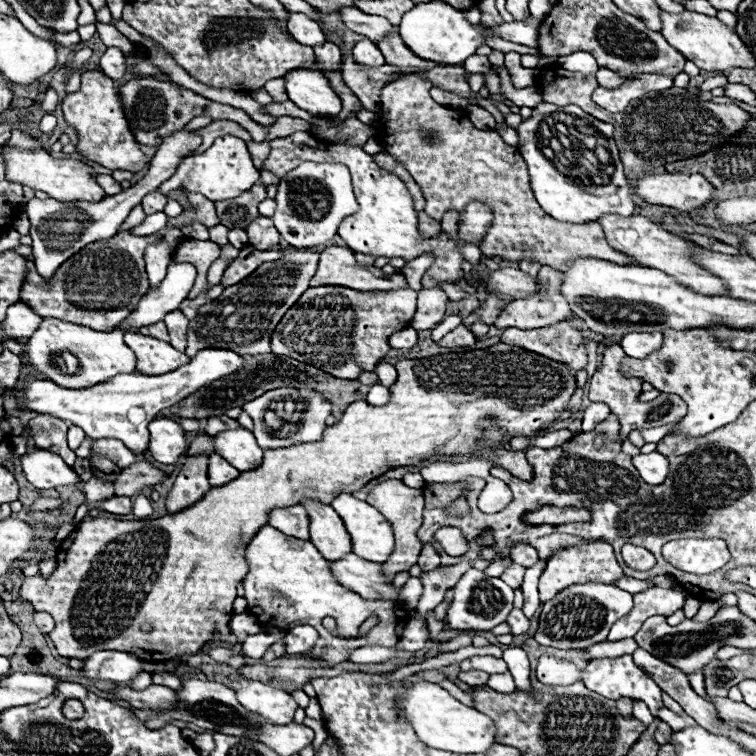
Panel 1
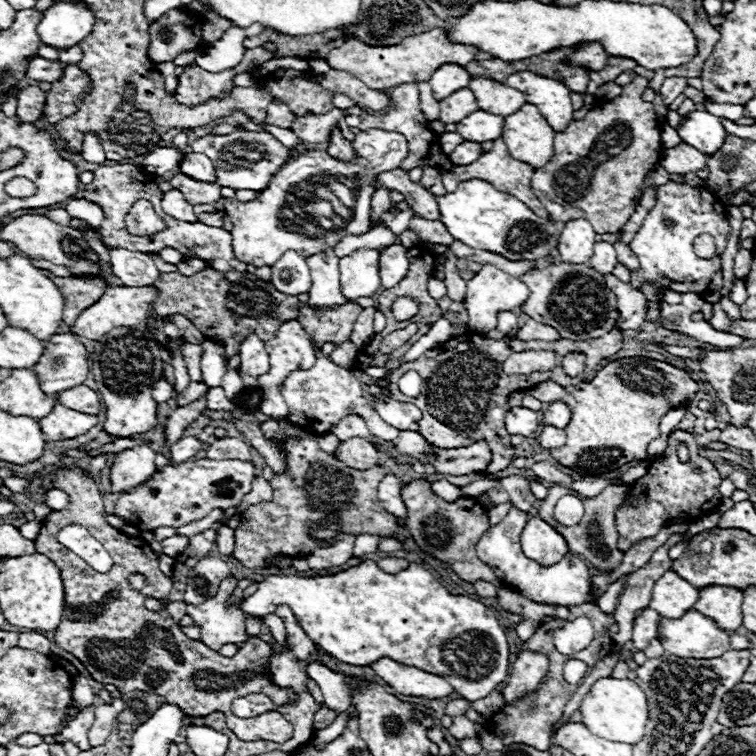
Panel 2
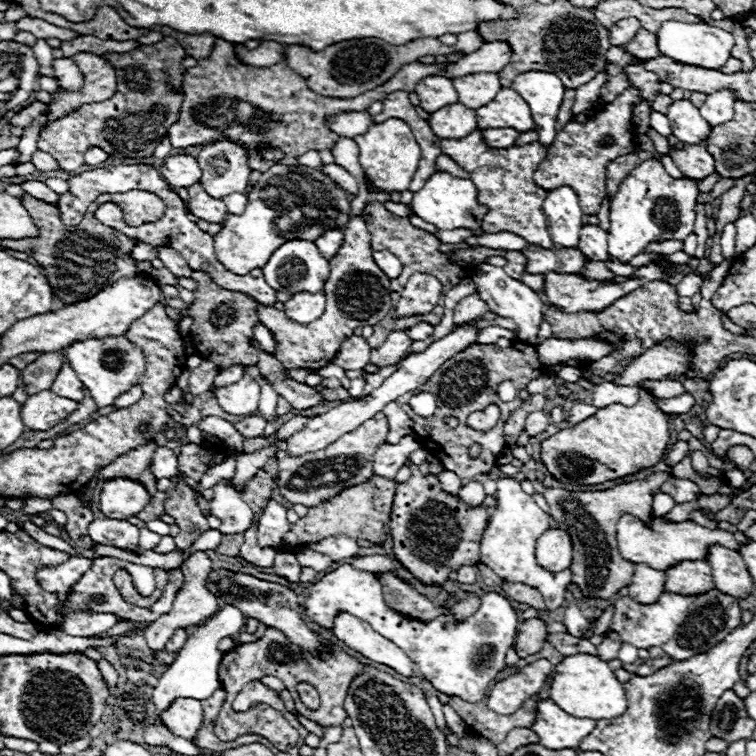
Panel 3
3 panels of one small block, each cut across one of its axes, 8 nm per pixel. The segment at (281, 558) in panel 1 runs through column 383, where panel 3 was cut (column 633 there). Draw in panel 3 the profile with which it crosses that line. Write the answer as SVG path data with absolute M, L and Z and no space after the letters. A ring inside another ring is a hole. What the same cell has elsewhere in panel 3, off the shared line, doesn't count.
M708 590L704 594L698 594L698 596L682 596L682 594L674 594L674 592L662 592L658 602L654 604L638 604L634 602L632 598L618 598L614 602L614 620L610 624L610 630L612 632L618 632L620 638L636 648L650 648L650 646L658 646L662 648L670 658L674 660L688 660L696 654L704 654L708 652L710 648L714 648L716 644L720 644L734 628L738 628L742 624L740 620L742 616L742 608L738 604L736 598L728 596L728 594L722 594L720 590Z

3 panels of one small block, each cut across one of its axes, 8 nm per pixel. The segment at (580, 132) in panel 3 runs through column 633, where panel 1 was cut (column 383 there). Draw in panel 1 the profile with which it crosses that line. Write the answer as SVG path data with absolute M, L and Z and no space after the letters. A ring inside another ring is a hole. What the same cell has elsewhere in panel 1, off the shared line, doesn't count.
M408 76L394 80L392 84L382 88L380 94L380 106L386 112L386 126L382 134L382 150L390 156L394 156L402 166L412 174L416 184L420 186L426 206L424 212L434 218L442 220L442 216L448 210L456 210L458 216L464 214L464 208L472 200L480 200L492 210L492 224L488 228L488 234L480 242L480 250L484 256L498 256L508 262L518 262L518 260L536 260L540 264L548 264L552 268L564 268L568 260L572 258L602 258L610 260L614 264L636 264L632 258L626 254L614 250L608 246L604 238L604 230L598 222L590 224L572 224L572 222L560 222L552 216L548 216L540 204L536 204L536 198L530 190L530 178L528 178L528 168L518 152L518 148L508 146L498 132L488 130L480 132L462 112L446 108L436 104L430 98L430 82L422 80L418 76Z

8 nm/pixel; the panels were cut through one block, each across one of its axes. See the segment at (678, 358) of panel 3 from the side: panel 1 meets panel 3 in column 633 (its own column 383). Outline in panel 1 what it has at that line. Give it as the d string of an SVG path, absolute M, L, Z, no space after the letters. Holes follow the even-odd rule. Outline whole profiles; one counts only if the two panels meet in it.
M380 362L380 364L376 366L376 374L378 374L380 384L386 386L386 388L390 388L390 386L396 382L396 378L398 378L396 368L394 368L392 364L388 364L388 362Z

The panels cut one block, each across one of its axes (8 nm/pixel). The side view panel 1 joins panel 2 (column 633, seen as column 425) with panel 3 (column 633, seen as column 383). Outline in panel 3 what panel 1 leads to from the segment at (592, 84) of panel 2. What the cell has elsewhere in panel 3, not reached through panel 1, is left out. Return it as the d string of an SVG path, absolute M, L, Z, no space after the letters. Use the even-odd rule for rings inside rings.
M640 28L638 36L634 36L632 42L626 44L626 48L634 54L634 56L640 56L642 60L644 58L652 58L652 56L658 56L660 50L658 50L658 38L656 34Z

